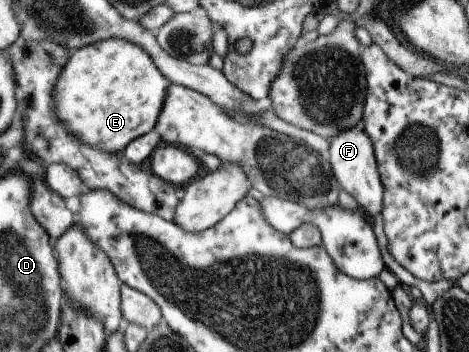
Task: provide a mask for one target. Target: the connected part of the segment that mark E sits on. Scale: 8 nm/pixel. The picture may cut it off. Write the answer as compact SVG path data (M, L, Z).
M111 38L73 51L54 87L60 122L83 143L101 151L119 153L138 137L153 131L162 112L171 81L141 46Z

